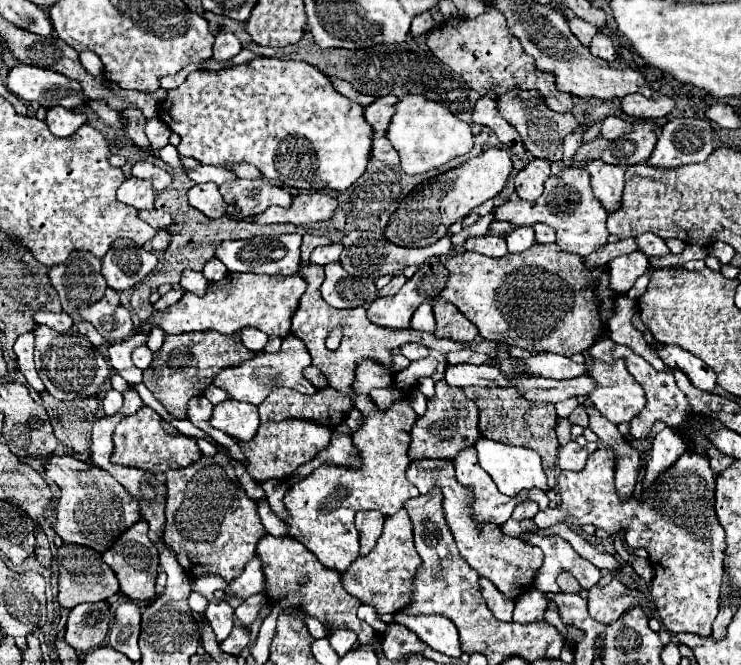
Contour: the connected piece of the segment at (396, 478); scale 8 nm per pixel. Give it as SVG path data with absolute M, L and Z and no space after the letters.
M353 394L353 400L355 400L355 408L365 414L363 428L353 434L353 442L361 452L363 468L321 466L309 478L303 478L297 484L293 484L283 498L285 508L287 508L287 518L283 522L289 526L289 538L295 538L301 544L305 544L307 550L311 550L323 566L337 570L337 572L345 572L349 564L359 556L359 534L353 522L355 512L379 510L381 514L395 514L403 508L405 500L419 496L419 490L413 484L409 484L409 480L405 478L405 472L411 464L407 456L407 448L411 442L409 430L413 428L413 422L417 420L417 414L413 412L413 408L407 402L395 402L387 412L379 412L375 404L369 400L369 396Z

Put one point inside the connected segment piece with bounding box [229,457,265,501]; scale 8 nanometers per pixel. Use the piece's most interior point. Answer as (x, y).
(253, 489)

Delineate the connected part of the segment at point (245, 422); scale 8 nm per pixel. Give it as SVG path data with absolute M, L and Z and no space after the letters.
M223 400L215 406L209 424L227 436L235 438L237 442L249 442L259 428L259 414L257 406L237 400Z

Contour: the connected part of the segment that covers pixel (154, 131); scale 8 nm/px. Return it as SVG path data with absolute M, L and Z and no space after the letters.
M153 118L153 120L149 120L147 126L145 126L145 134L147 134L149 142L151 142L153 152L155 152L155 150L161 150L161 148L165 148L165 146L169 144L171 130L169 130L159 118Z

